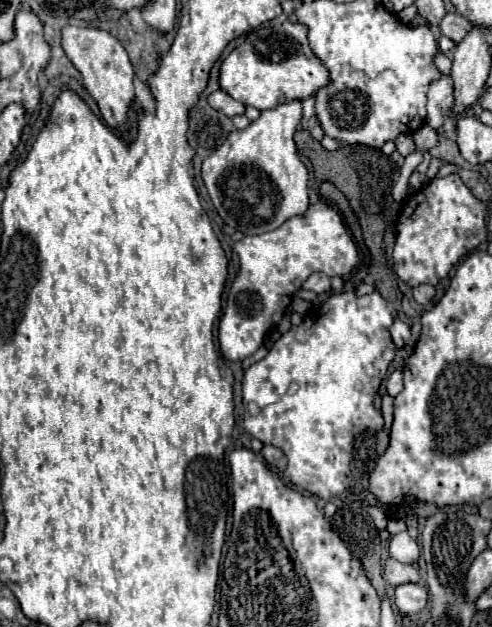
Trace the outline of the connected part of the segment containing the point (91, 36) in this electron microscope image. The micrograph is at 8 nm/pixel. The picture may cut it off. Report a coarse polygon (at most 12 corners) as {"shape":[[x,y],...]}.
{"shape":[[62,29],[62,47],[102,117],[124,129],[134,69],[120,41]]}

